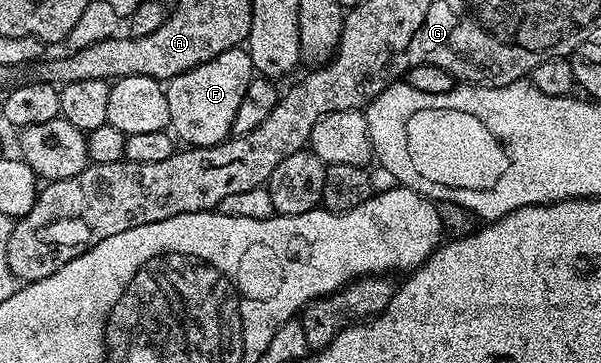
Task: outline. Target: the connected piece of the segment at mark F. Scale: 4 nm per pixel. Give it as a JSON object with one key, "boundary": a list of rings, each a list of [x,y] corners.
{"boundary":[[[239,48],[220,52],[220,56],[169,79],[165,83],[168,116],[170,117],[169,129],[176,135],[177,141],[189,144],[191,147],[215,146],[231,137],[236,120],[236,111],[240,108],[240,100],[244,100],[244,92],[248,92],[248,84],[255,76],[256,71],[250,59],[249,49]]]}

